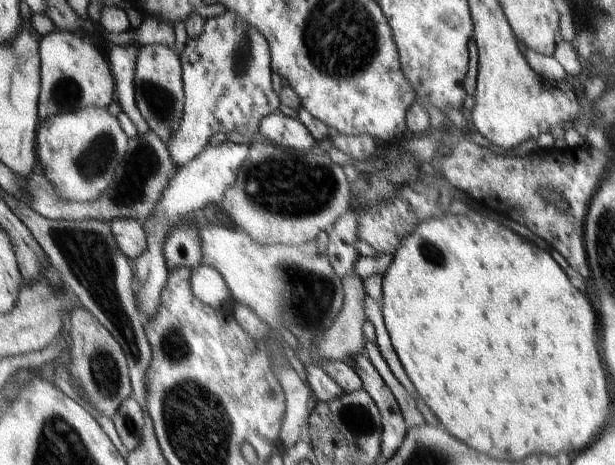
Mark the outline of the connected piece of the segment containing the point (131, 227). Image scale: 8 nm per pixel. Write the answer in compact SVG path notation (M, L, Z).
M115 219L108 225L125 258L134 261L147 250L146 234L141 222L136 219Z

